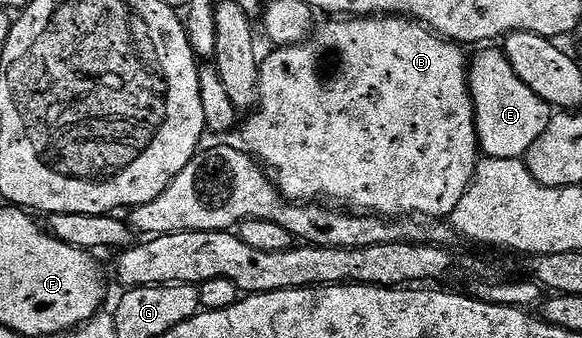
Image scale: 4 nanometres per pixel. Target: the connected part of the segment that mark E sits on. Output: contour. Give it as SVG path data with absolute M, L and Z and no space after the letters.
M481 49L469 63L469 92L473 98L477 142L480 150L491 159L521 159L535 145L535 137L547 129L553 119L554 108L543 101L515 73L504 50Z

